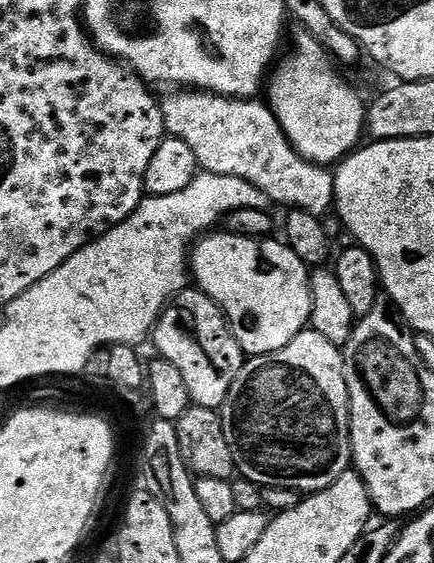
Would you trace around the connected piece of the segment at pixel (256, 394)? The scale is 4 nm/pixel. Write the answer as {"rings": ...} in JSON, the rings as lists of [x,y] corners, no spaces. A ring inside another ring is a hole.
{"rings":[[[313,329],[301,331],[284,349],[267,355],[255,355],[243,362],[240,373],[228,389],[228,397],[220,409],[224,437],[232,445],[237,474],[258,487],[279,487],[299,493],[328,489],[340,473],[351,470],[350,398],[346,384],[343,352],[328,337],[320,337]]]}

